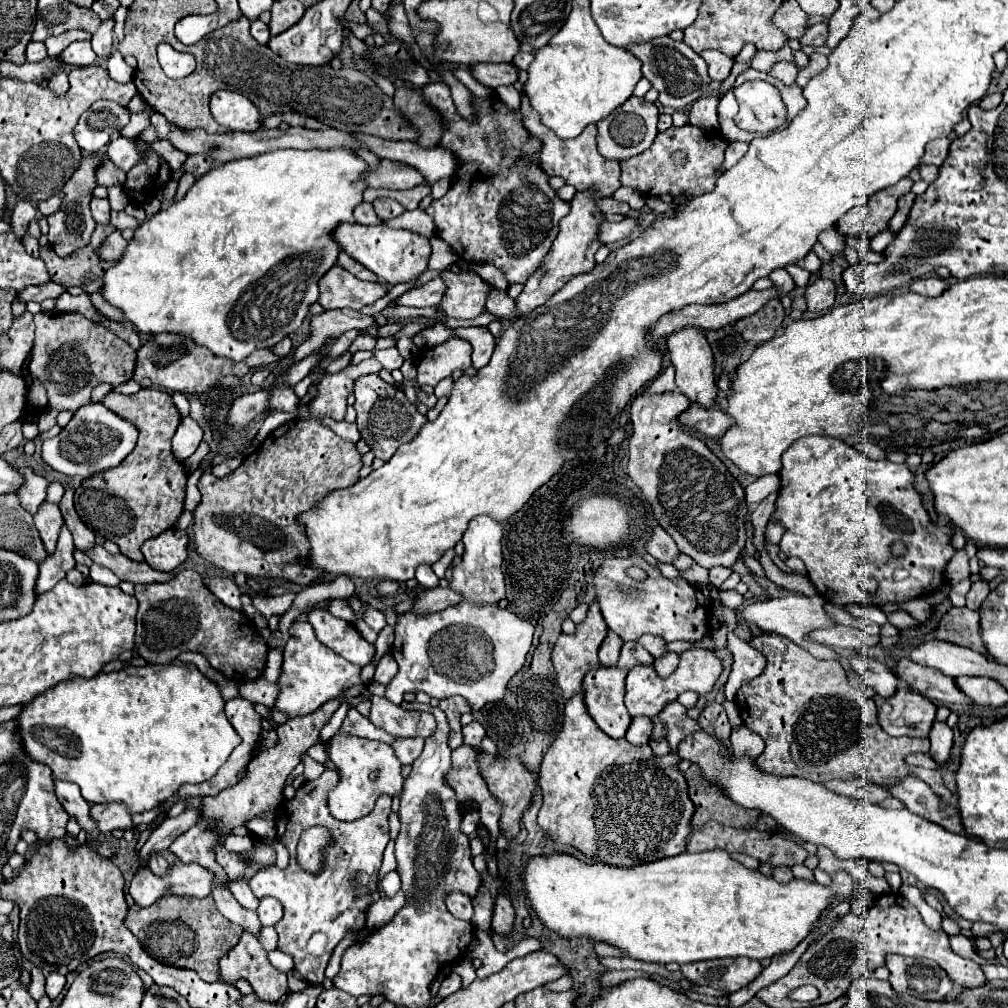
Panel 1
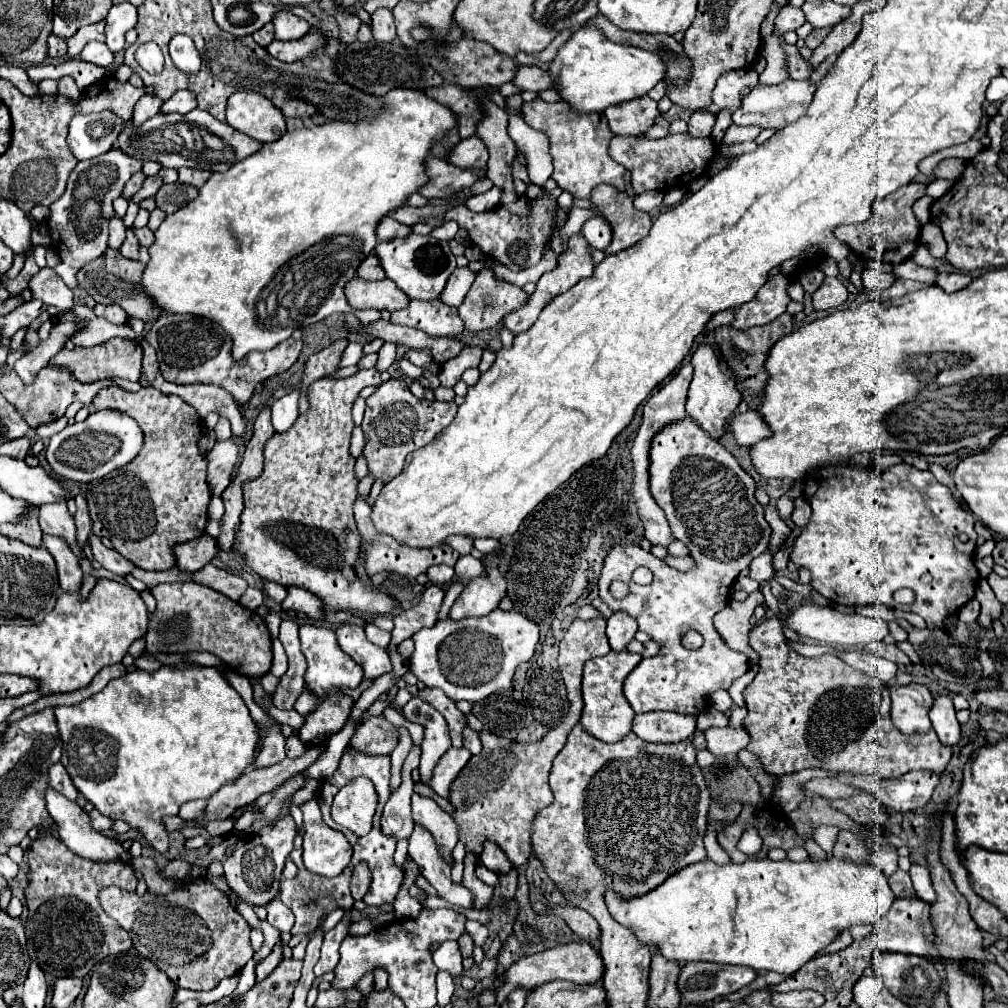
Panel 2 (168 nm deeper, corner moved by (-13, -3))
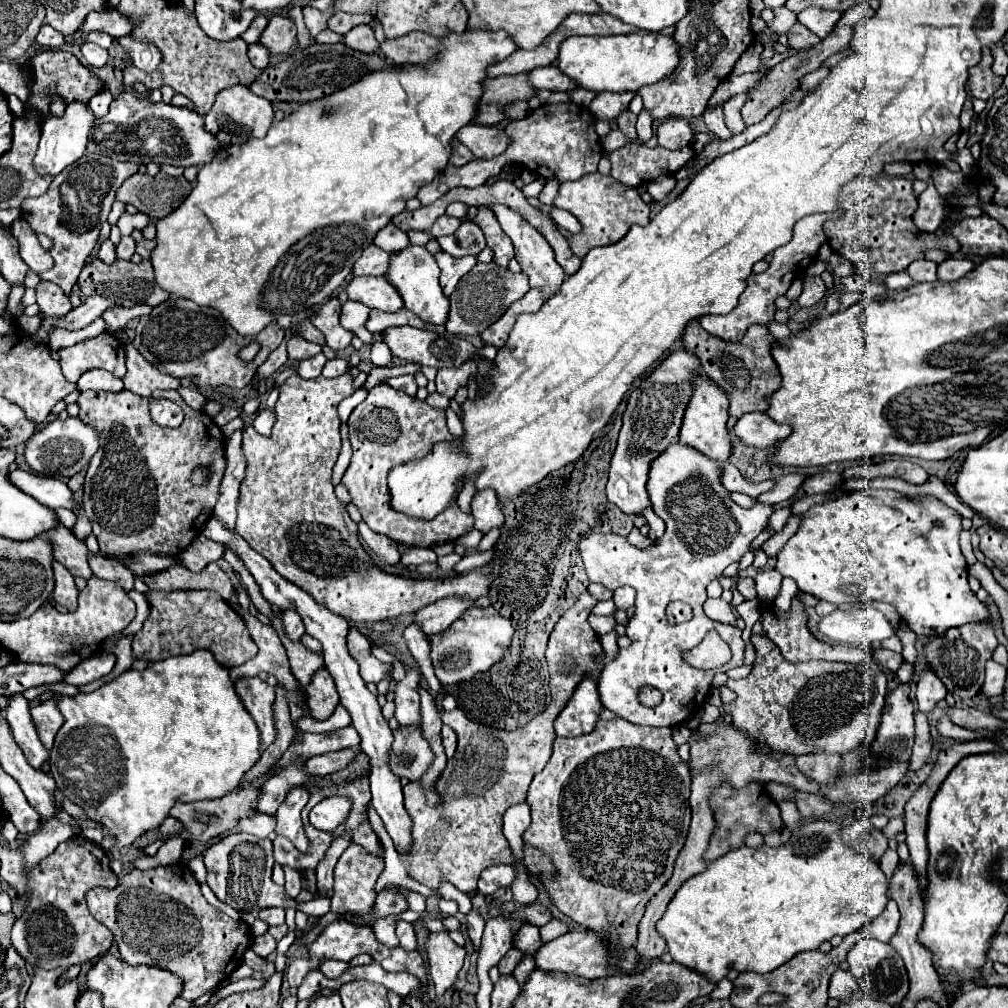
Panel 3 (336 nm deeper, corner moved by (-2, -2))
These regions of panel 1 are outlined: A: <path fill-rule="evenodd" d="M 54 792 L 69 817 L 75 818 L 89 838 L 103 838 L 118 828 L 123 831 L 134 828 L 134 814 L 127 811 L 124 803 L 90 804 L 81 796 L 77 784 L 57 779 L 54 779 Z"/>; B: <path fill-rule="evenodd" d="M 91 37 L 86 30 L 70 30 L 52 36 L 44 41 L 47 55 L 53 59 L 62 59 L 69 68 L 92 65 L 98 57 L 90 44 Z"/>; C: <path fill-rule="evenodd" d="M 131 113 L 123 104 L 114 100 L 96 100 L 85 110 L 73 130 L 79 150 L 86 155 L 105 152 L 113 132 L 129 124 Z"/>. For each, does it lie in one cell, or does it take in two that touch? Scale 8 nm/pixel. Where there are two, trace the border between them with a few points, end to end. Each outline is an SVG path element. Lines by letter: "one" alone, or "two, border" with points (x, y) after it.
A: two, border (92, 804), (89, 807), (89, 816), (103, 835)
B: two, border (88, 40), (80, 39), (73, 41), (59, 57)
C: one

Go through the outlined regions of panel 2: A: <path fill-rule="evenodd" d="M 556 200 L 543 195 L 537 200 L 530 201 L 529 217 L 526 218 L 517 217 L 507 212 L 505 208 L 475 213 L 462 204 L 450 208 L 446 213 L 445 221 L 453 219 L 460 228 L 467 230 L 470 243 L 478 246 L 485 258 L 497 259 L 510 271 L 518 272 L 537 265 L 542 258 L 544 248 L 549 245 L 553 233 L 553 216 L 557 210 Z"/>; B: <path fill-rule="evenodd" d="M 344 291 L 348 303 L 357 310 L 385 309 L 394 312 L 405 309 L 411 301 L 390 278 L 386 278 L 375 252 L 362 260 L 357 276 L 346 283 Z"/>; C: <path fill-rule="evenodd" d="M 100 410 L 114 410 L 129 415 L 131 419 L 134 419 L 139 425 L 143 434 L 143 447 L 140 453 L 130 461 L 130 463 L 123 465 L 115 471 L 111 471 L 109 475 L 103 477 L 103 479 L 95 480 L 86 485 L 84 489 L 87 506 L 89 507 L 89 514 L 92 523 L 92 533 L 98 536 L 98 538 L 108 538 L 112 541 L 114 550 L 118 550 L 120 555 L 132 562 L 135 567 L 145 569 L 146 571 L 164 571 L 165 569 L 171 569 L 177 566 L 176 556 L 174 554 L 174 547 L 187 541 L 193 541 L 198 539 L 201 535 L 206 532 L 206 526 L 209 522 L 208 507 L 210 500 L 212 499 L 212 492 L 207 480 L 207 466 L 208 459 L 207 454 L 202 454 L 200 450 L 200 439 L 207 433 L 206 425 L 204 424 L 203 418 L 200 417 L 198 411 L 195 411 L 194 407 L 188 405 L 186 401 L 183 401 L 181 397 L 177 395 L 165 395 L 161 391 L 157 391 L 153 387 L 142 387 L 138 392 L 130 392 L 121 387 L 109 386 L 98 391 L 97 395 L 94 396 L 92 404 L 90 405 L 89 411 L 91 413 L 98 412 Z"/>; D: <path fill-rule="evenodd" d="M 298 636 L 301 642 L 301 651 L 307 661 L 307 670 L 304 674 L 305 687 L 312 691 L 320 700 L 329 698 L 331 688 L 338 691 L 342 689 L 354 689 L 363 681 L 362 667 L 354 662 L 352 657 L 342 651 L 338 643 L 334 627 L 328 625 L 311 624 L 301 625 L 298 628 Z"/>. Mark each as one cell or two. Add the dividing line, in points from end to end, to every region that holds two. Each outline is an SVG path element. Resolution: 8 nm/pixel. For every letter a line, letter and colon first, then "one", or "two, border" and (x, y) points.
A: one
B: two, border (357, 276), (359, 275), (368, 280), (385, 278)
C: one
D: one

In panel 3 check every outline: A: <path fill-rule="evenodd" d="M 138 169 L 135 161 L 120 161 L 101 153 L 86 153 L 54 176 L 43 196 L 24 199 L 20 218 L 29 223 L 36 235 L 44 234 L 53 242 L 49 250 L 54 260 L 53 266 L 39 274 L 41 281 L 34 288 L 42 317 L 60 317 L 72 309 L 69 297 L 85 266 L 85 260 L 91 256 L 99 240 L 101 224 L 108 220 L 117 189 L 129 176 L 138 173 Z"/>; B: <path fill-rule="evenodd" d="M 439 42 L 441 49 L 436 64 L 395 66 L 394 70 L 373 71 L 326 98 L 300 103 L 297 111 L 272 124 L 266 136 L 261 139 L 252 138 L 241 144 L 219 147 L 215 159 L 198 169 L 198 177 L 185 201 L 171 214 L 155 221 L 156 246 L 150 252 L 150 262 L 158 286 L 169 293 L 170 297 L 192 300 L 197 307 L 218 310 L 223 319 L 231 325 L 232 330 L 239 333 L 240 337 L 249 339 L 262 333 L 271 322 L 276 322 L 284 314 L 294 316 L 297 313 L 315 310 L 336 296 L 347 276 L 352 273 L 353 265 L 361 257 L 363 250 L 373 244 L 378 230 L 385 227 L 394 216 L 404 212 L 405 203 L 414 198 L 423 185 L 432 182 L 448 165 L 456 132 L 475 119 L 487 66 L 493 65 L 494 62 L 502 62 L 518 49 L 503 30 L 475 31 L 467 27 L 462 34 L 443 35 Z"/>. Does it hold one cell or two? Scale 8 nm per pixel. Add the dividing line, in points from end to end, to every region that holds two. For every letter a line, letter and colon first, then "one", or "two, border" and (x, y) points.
A: two, border (41, 279), (53, 281), (68, 297)
B: one

